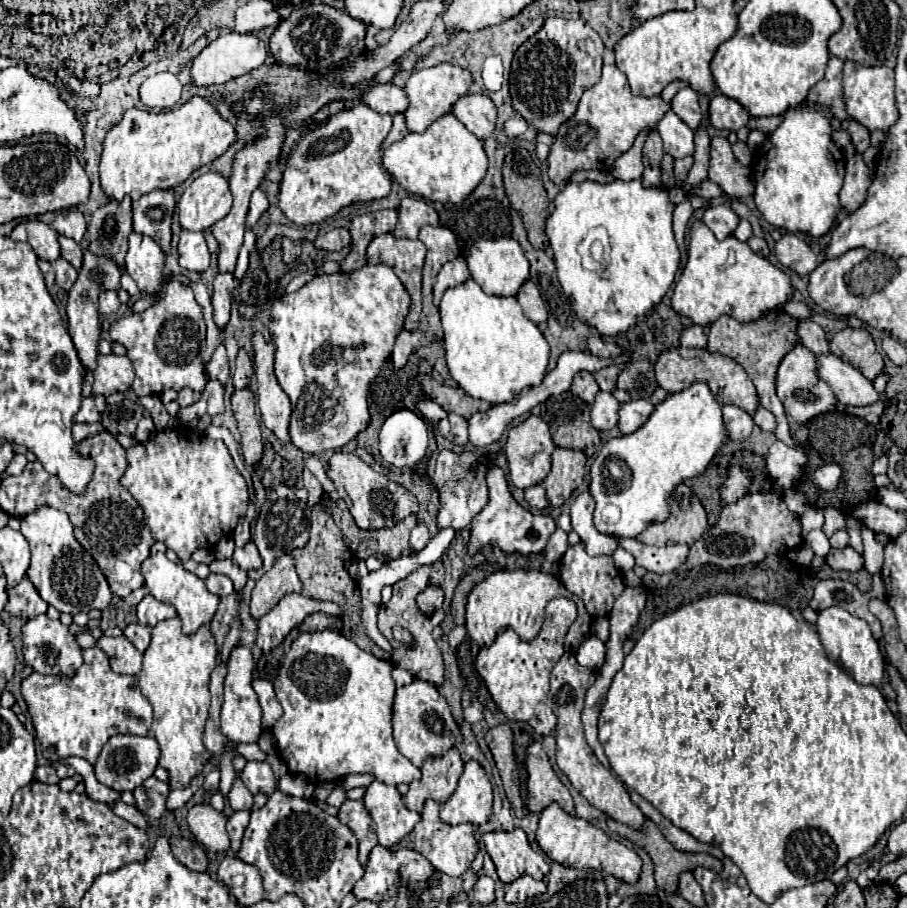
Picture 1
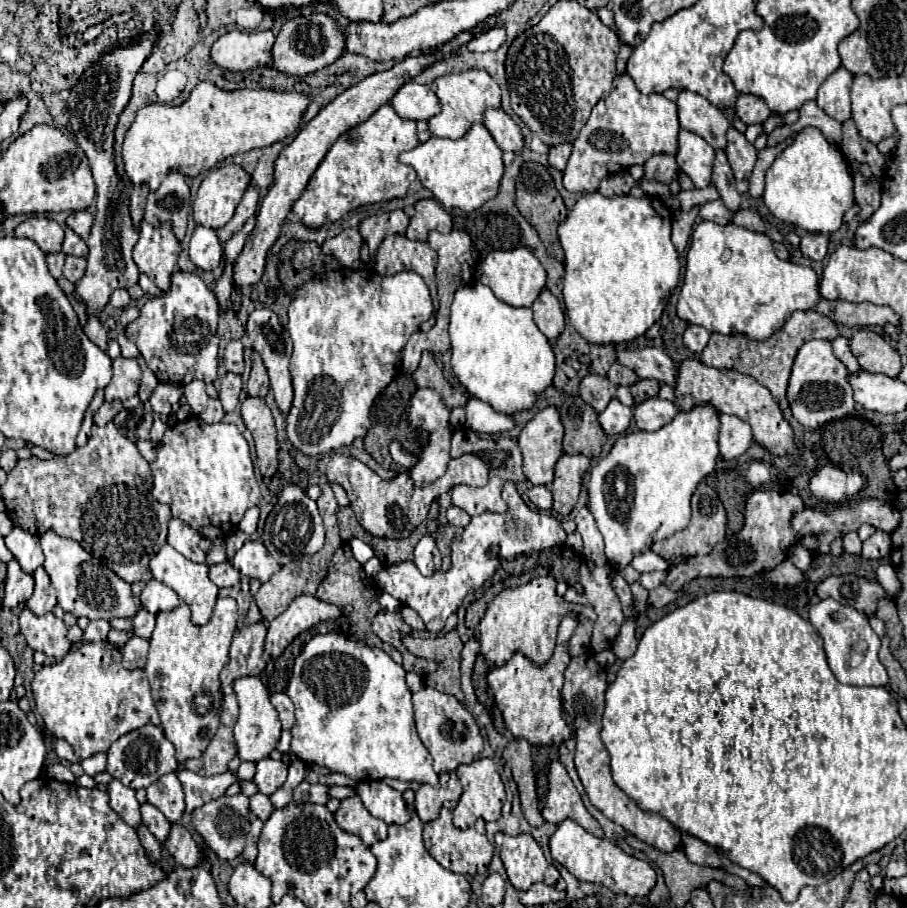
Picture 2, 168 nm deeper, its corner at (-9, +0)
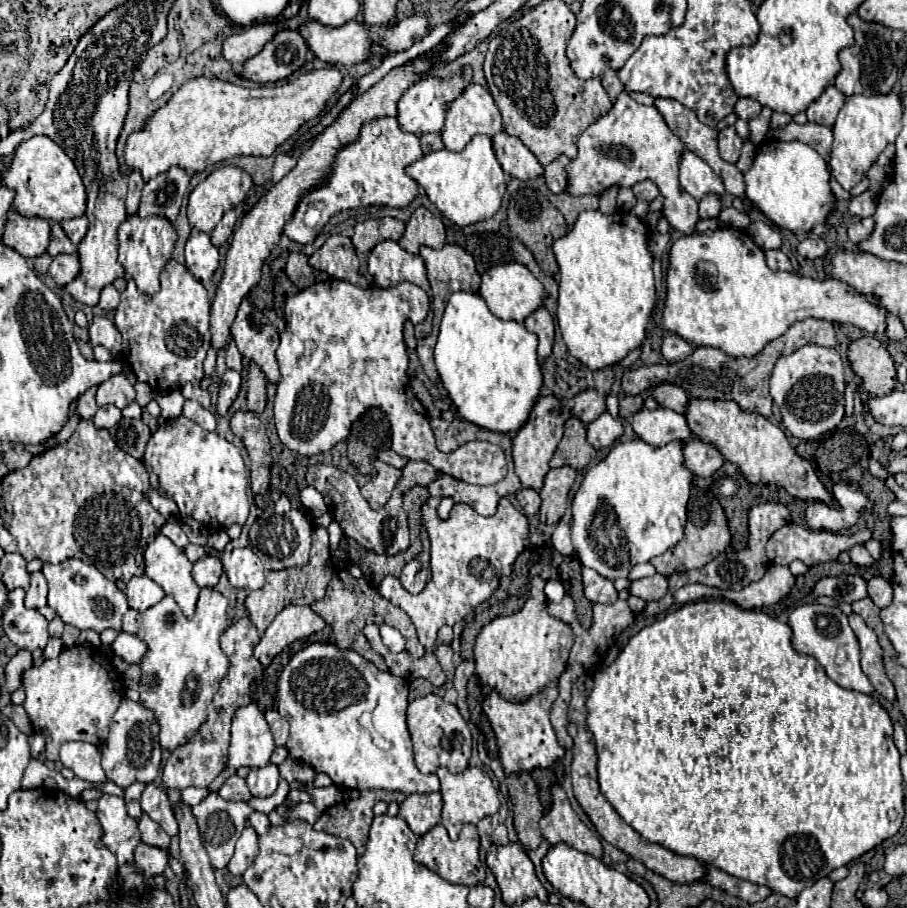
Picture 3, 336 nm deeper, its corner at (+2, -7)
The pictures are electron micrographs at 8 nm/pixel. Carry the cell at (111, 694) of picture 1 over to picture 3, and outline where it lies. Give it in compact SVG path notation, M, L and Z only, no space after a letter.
M72 645L64 647L62 653L54 659L46 659L40 667L30 667L24 673L24 691L26 691L26 701L22 707L26 709L32 727L36 725L38 731L44 733L46 737L46 759L48 761L58 761L58 751L62 743L68 741L88 741L92 745L104 745L108 739L108 729L110 729L110 719L116 713L120 699L122 699L122 677L116 673L112 661L102 655L94 647L84 647L84 645Z

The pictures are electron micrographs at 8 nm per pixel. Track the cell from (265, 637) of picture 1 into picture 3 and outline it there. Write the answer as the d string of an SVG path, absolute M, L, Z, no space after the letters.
M288 605L268 625L260 643L254 647L254 657L264 667L268 667L270 661L278 653L282 653L288 645L292 645L298 639L310 637L316 631L322 631L324 625L326 625L324 619L316 615L308 605L306 607Z

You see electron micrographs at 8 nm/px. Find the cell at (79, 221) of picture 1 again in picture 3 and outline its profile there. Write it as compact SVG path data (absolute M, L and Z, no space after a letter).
M84 215L84 217L76 217L76 219L66 219L66 221L62 221L60 225L62 225L62 229L66 231L66 235L70 237L70 241L72 241L74 245L78 245L78 243L84 239L86 231L88 231L88 217Z

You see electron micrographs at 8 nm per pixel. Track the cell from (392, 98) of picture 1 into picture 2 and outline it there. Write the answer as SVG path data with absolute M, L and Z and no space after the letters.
M405 82L389 102L401 118L429 120L439 112L439 100L429 86Z

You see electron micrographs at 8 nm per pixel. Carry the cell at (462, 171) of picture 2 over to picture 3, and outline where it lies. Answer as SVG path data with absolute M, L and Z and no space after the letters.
M490 135L474 137L460 153L452 153L448 149L428 153L406 171L426 191L436 209L460 227L490 219L500 209L506 191L504 171L496 159Z

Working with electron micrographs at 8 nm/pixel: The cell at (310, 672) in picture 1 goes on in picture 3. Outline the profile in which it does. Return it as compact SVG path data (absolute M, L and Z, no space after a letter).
M312 643L296 653L278 679L278 713L290 723L290 757L330 775L340 789L384 789L412 793L434 793L440 789L436 773L422 775L414 763L412 741L406 727L408 685L402 677L380 671L352 649L338 649L332 643Z

